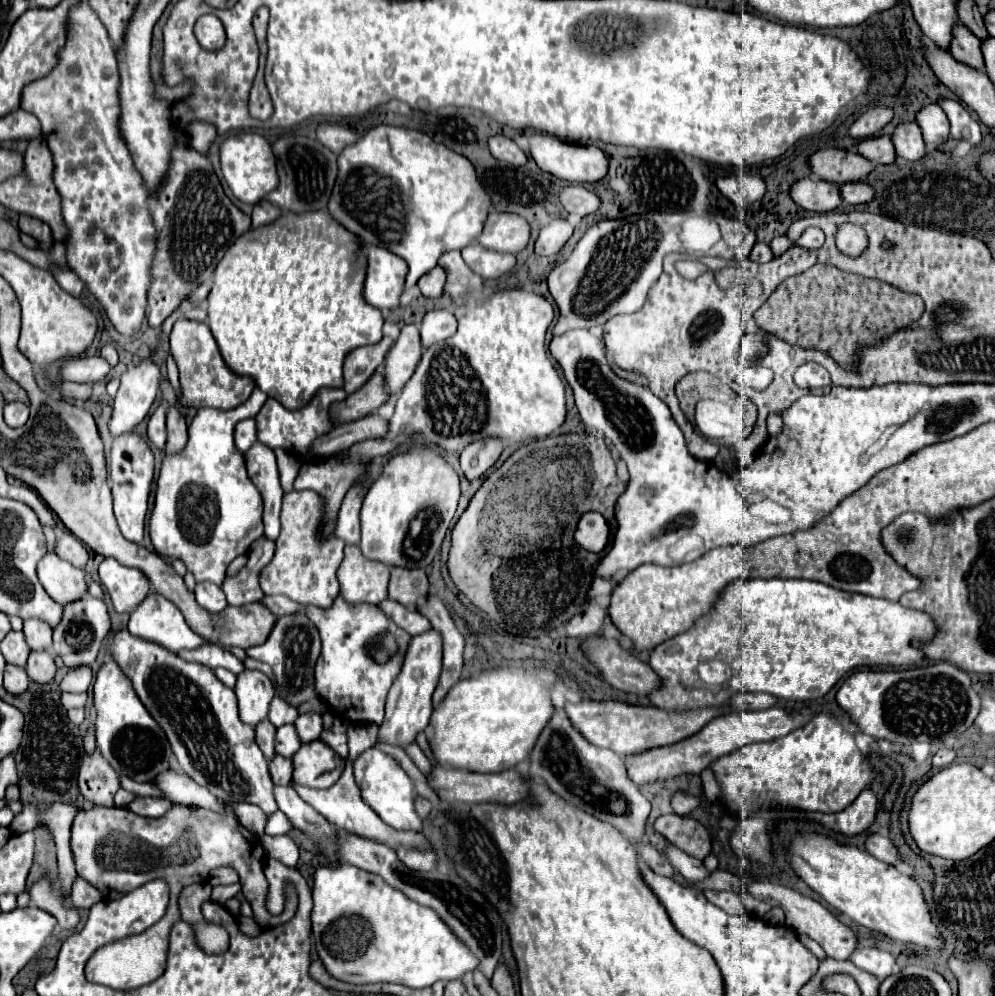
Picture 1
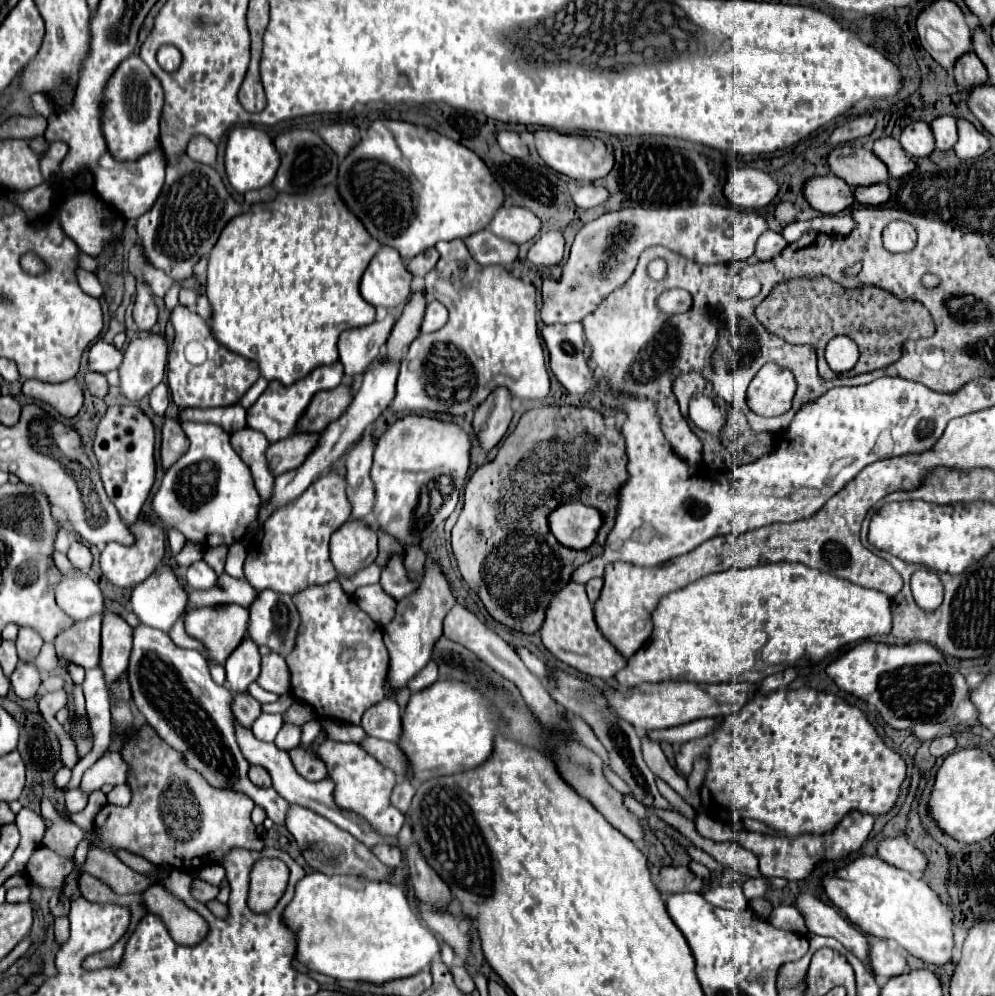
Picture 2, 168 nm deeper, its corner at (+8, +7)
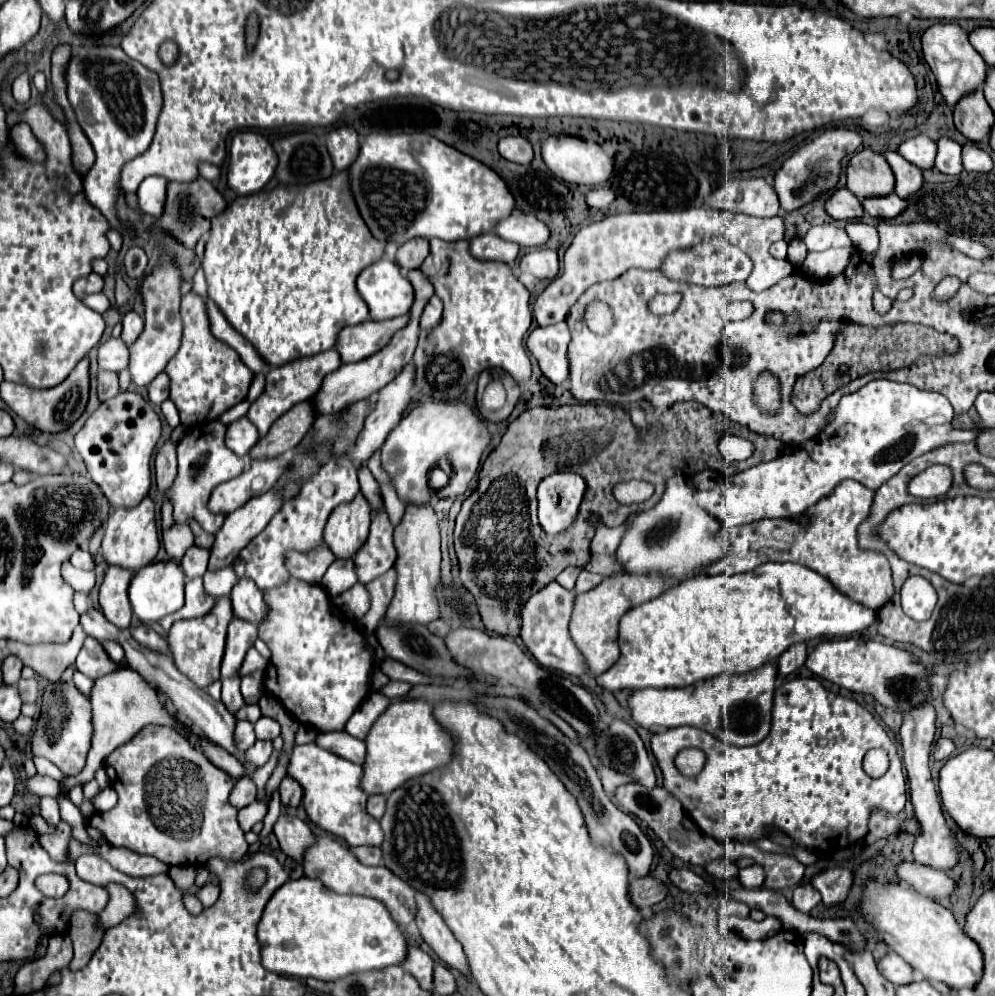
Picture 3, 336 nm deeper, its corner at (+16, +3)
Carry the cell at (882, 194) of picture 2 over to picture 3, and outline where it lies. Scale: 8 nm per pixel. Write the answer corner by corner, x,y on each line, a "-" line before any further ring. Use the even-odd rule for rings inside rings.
890,193
888,197
868,197
860,201
864,207
864,213
878,217
878,219
892,219
900,215
906,207
906,201
896,197
896,193

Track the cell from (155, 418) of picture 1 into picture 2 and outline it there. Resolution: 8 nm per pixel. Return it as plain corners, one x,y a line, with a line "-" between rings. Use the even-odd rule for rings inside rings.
162,381
162,383
156,385
154,391
150,393
150,407
154,409
156,415
164,415
168,403
170,403
170,397
168,397
168,383

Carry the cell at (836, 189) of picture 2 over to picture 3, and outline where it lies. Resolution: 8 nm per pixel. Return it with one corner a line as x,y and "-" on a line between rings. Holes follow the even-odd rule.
836,189
836,191
832,191
830,197
824,203
824,211
832,219
846,219
846,221
858,219
858,217
864,215
860,201
848,189

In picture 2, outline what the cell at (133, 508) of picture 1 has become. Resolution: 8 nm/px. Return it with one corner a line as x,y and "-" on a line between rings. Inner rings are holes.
112,405
100,419
94,435
94,455
98,459
98,471
104,489
126,523
136,521
144,501
150,495
156,477
154,463
154,423
136,405

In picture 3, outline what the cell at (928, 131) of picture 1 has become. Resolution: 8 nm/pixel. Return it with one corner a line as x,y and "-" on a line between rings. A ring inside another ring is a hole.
940,137
938,139
938,153
936,153
936,169
948,175
958,175
962,171
960,163
960,151
962,147
950,139
950,137

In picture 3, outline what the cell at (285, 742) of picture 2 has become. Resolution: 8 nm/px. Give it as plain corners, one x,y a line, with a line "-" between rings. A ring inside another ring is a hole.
256,741
248,751
246,751
246,759
256,765
256,767
262,767
270,755
272,755
274,747
272,747
272,741

